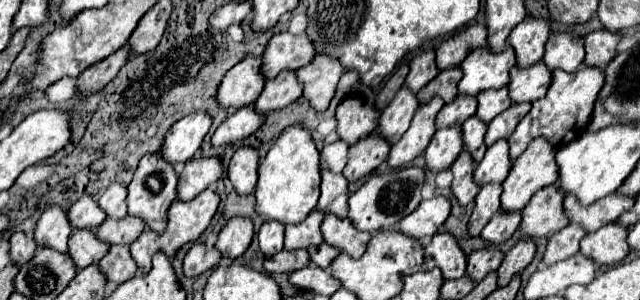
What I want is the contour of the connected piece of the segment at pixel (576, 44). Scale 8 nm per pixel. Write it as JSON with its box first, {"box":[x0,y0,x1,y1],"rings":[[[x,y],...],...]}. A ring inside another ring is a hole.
{"box":[543,32,585,72],"rings":[[[573,32],[553,34],[549,38],[543,56],[543,62],[549,66],[549,70],[563,68],[565,72],[575,72],[583,60],[585,60],[583,40],[577,38]]]}

